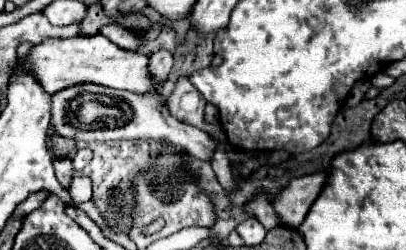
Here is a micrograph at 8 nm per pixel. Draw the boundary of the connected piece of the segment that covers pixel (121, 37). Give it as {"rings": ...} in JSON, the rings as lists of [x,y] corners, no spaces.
{"rings":[[[106,25],[106,27],[102,27],[100,35],[108,37],[114,45],[118,45],[122,49],[132,49],[134,51],[134,49],[140,47],[140,39],[132,31],[124,29],[124,27],[118,27],[118,25]]]}

